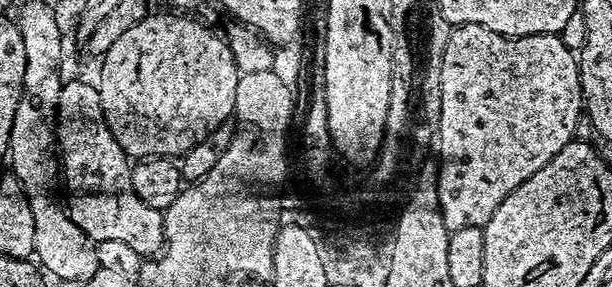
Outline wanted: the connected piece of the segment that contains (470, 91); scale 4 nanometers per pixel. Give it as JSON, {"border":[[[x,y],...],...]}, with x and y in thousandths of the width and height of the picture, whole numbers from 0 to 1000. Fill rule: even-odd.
{"border":[[[755,84],[742,94],[730,136],[729,174],[724,178],[722,202],[722,418],[717,456],[721,557],[717,554],[714,606],[714,672],[721,707],[724,774],[732,787],[735,808],[752,794],[786,794],[799,770],[802,746],[809,746],[815,704],[822,704],[822,690],[828,690],[828,676],[835,676],[835,662],[842,662],[855,634],[861,634],[861,620],[868,620],[868,606],[874,606],[874,592],[881,592],[894,564],[900,564],[900,551],[907,551],[907,537],[913,537],[913,523],[920,523],[920,509],[926,509],[930,491],[938,484],[936,429],[943,418],[943,390],[946,404],[951,362],[946,223],[938,185],[931,181],[926,160],[920,160],[915,122],[837,129],[817,125],[809,105],[796,105],[781,84]]]}

